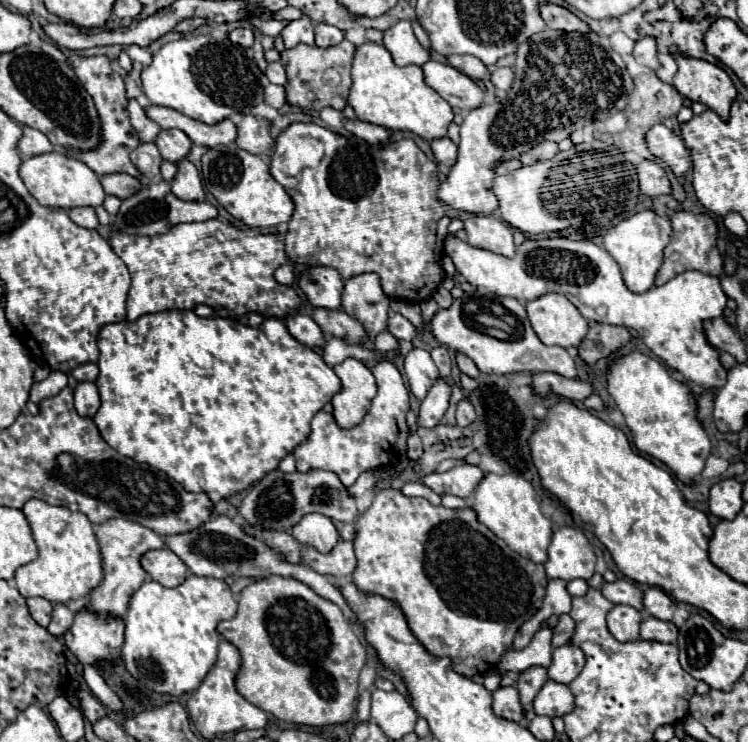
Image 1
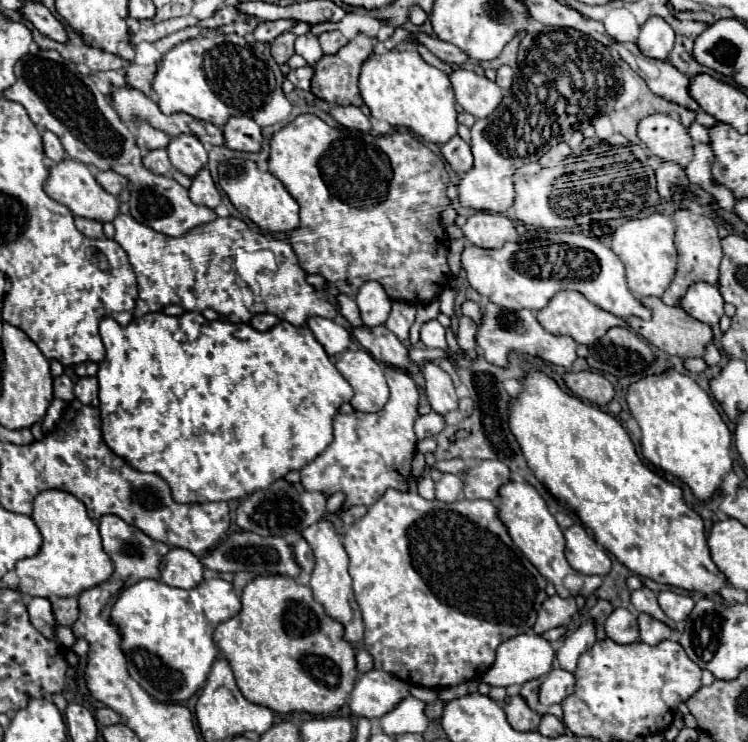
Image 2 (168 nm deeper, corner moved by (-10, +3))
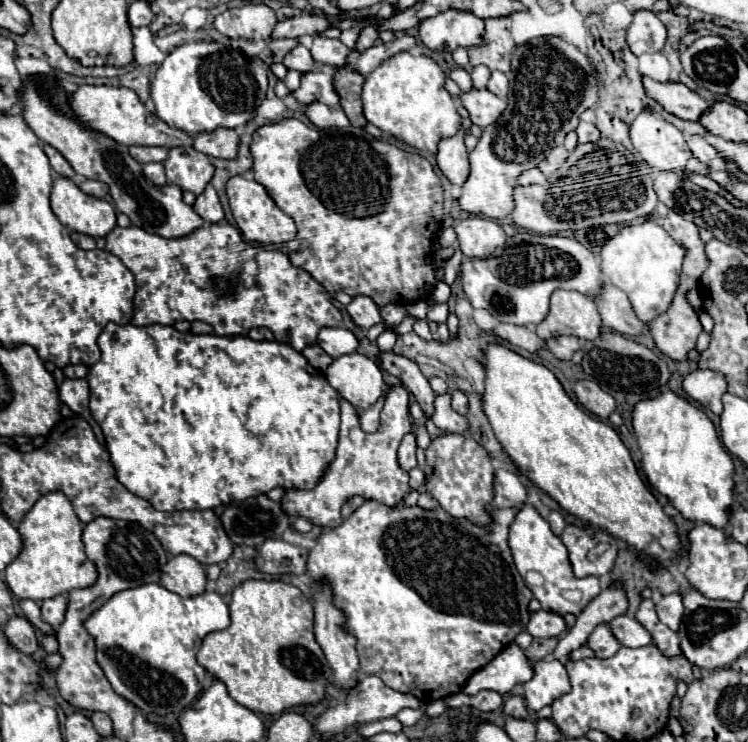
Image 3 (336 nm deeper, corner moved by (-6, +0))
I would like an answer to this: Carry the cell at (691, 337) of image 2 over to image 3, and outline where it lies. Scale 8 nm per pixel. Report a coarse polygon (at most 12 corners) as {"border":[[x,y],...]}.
{"border":[[602,282],[596,302],[602,324],[626,336],[648,332],[626,294]]}

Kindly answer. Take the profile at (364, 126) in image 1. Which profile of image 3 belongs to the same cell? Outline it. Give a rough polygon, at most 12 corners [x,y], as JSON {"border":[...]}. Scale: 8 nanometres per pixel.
{"border":[[308,104],[304,114],[318,128],[346,128],[340,108]]}

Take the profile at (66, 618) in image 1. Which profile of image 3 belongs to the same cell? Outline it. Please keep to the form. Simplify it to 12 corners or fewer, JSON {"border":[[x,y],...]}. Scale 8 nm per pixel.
{"border":[[58,594],[40,604],[42,622],[58,626],[66,612],[66,596]]}

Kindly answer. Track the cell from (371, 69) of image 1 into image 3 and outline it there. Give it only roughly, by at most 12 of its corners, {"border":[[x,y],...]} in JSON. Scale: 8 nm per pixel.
{"border":[[400,52],[366,78],[370,124],[436,154],[460,114],[430,56]]}

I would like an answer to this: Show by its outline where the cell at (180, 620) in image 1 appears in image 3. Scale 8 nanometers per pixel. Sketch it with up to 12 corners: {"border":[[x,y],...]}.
{"border":[[216,592],[114,594],[82,626],[114,692],[144,716],[202,692]]}

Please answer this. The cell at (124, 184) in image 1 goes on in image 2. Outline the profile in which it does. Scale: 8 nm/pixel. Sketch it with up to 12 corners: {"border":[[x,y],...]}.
{"border":[[116,171],[96,173],[96,181],[112,195],[118,195],[128,179]]}

